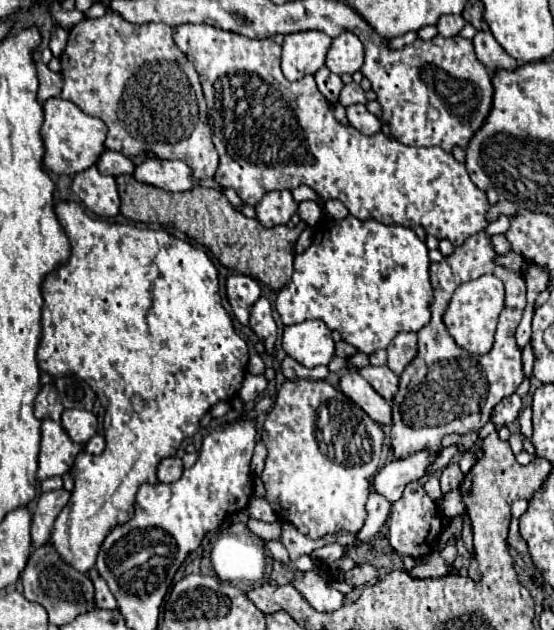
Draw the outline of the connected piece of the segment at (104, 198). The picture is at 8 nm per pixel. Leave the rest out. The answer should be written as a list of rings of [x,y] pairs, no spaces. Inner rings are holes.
[[[96,166],[76,174],[72,190],[96,216],[112,218],[118,214],[120,198],[116,190],[116,180],[112,176],[102,176]]]

